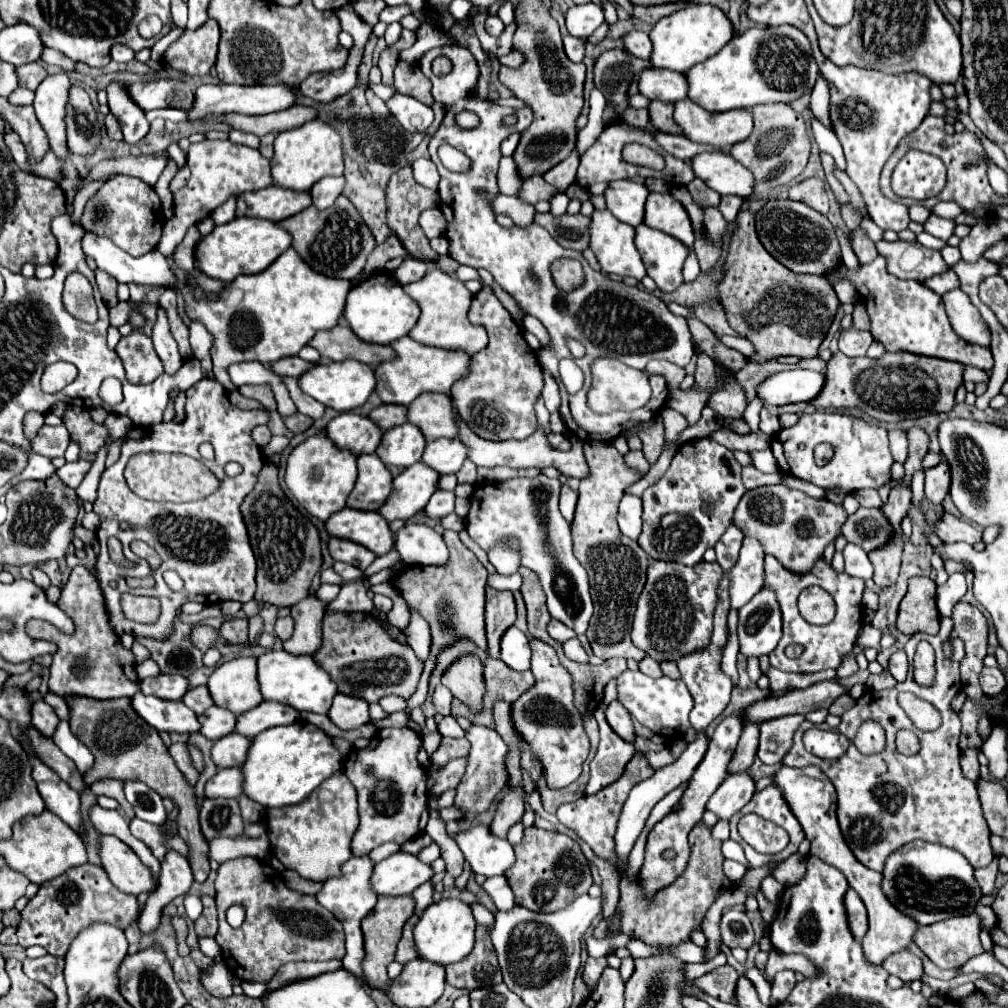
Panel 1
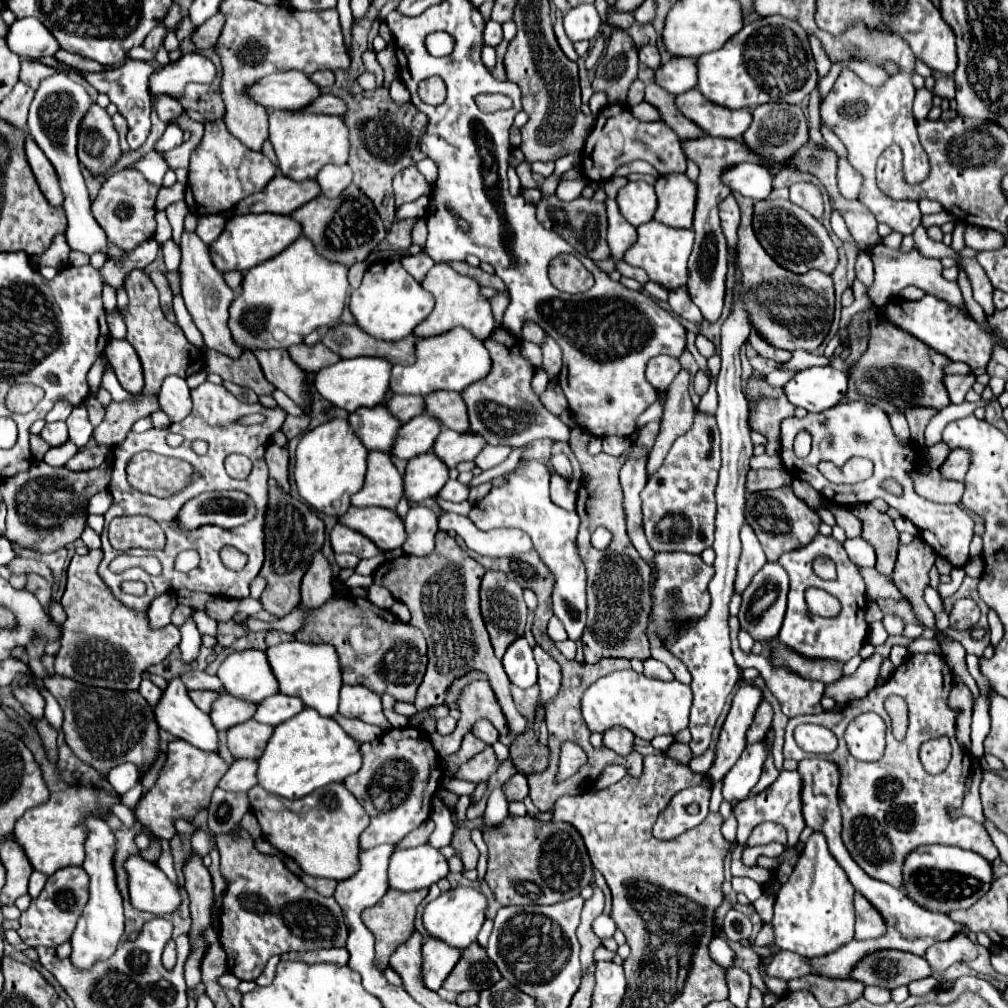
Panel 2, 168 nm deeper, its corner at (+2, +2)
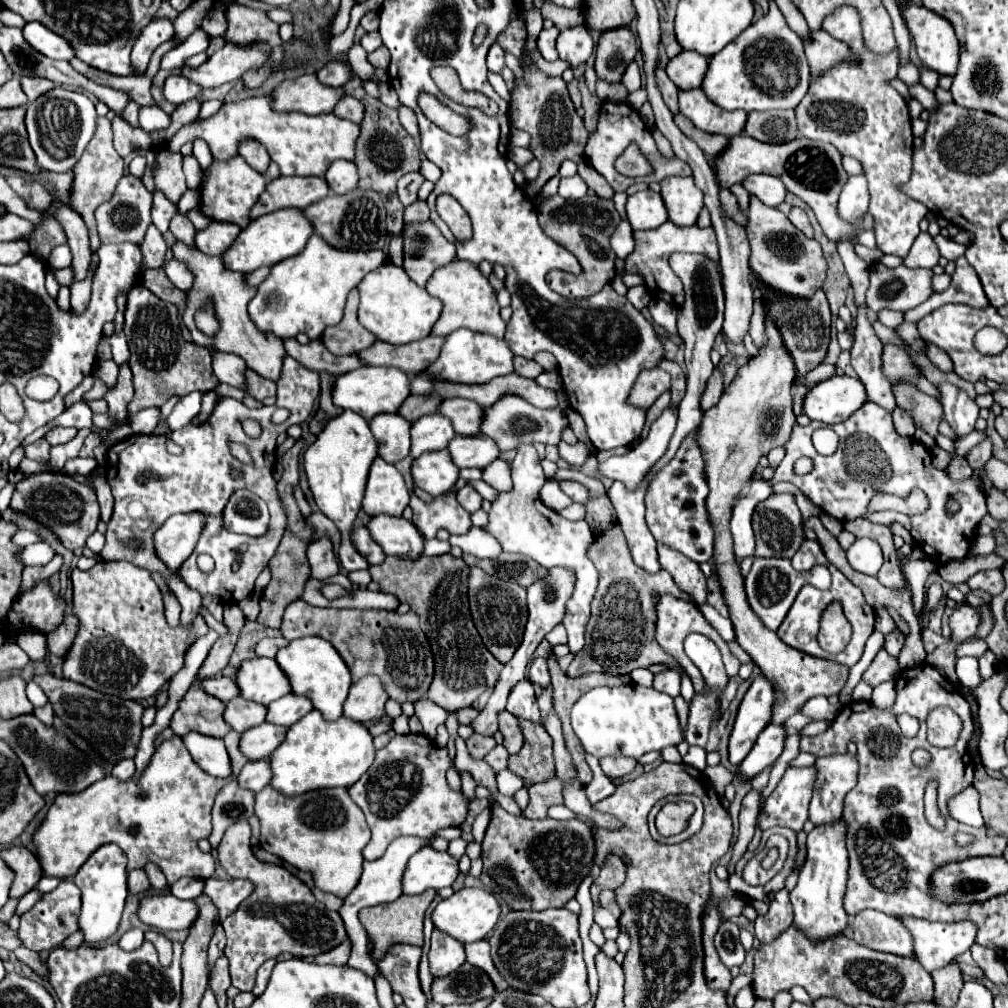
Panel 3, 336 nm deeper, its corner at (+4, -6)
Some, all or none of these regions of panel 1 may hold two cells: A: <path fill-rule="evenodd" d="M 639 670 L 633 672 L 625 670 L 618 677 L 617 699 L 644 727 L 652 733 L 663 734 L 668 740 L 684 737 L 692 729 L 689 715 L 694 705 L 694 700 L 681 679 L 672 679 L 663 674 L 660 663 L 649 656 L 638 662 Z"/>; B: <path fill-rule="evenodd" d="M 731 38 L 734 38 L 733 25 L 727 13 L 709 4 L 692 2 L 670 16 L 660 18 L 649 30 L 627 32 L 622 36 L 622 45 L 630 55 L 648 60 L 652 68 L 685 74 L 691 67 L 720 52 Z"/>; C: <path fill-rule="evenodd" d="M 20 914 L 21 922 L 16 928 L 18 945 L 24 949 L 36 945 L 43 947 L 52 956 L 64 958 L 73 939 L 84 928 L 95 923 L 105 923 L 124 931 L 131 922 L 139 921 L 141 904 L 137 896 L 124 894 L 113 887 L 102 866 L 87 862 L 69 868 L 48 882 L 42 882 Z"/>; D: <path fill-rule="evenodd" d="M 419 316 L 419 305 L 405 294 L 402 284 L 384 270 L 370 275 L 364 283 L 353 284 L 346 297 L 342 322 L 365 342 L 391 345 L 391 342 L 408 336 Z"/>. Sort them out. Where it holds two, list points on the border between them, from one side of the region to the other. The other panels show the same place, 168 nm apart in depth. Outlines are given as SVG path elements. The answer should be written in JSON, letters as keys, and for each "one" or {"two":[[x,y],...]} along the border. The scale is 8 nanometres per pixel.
{"A":{"two":[[639,670],[652,677],[663,675]]},"B":{"two":[[647,30],[646,32],[652,46],[648,59]]},"C":"one","D":"one"}

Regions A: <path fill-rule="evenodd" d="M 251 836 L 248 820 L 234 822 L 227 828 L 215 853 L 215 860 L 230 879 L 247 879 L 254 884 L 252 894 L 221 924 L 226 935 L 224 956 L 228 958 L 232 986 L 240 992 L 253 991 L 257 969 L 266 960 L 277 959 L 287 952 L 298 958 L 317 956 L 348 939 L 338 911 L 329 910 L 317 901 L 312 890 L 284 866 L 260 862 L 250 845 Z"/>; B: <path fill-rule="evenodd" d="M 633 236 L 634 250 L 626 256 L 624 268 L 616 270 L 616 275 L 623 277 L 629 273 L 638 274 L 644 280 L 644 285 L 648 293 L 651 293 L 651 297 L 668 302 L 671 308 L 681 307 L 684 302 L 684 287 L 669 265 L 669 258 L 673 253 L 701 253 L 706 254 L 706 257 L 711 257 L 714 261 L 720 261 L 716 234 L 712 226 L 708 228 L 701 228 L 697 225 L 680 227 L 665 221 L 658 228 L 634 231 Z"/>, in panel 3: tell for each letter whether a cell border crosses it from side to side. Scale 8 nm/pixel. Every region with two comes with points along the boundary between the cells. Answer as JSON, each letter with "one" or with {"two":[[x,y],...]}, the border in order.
{"A":"one","B":"one"}

